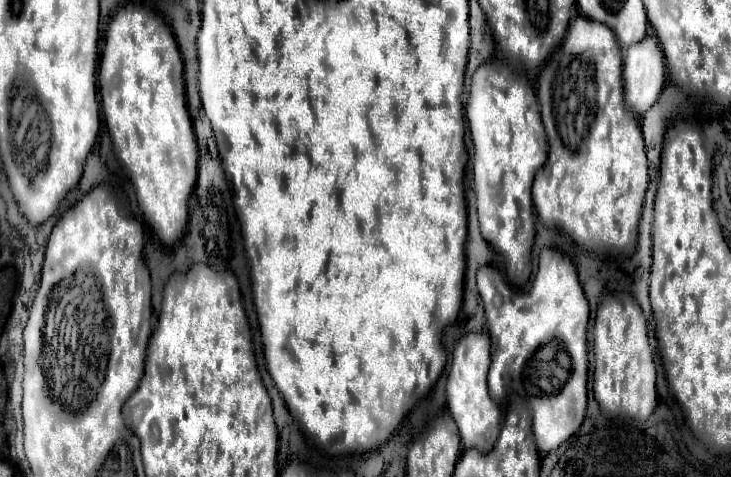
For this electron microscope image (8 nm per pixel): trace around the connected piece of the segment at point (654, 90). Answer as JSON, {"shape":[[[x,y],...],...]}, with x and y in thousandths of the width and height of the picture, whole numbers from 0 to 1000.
{"shape":[[[888,69],[882,82],[866,90],[855,107],[852,170],[855,170],[855,216],[871,245],[880,241],[902,208],[912,174],[912,132],[907,124],[907,107],[902,107],[902,82],[896,82],[896,69]]]}

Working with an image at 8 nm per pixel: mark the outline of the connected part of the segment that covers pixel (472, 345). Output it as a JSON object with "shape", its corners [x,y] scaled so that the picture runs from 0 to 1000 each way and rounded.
{"shape":[[[666,690],[644,694],[622,719],[617,778],[611,795],[611,853],[628,895],[631,929],[636,941],[653,937],[655,945],[672,945],[685,904],[685,857],[669,828],[666,811],[669,765],[672,765],[672,719],[666,719]]]}

